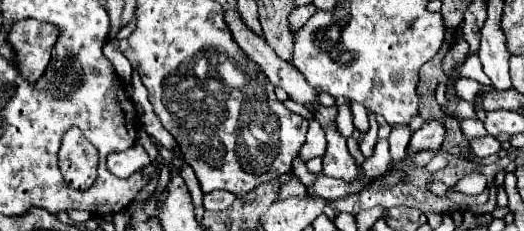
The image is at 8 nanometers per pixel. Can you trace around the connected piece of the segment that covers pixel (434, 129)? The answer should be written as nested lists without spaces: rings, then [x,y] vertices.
[[[426,121],[410,139],[408,155],[416,155],[420,151],[438,151],[444,141],[444,127],[440,121]]]

